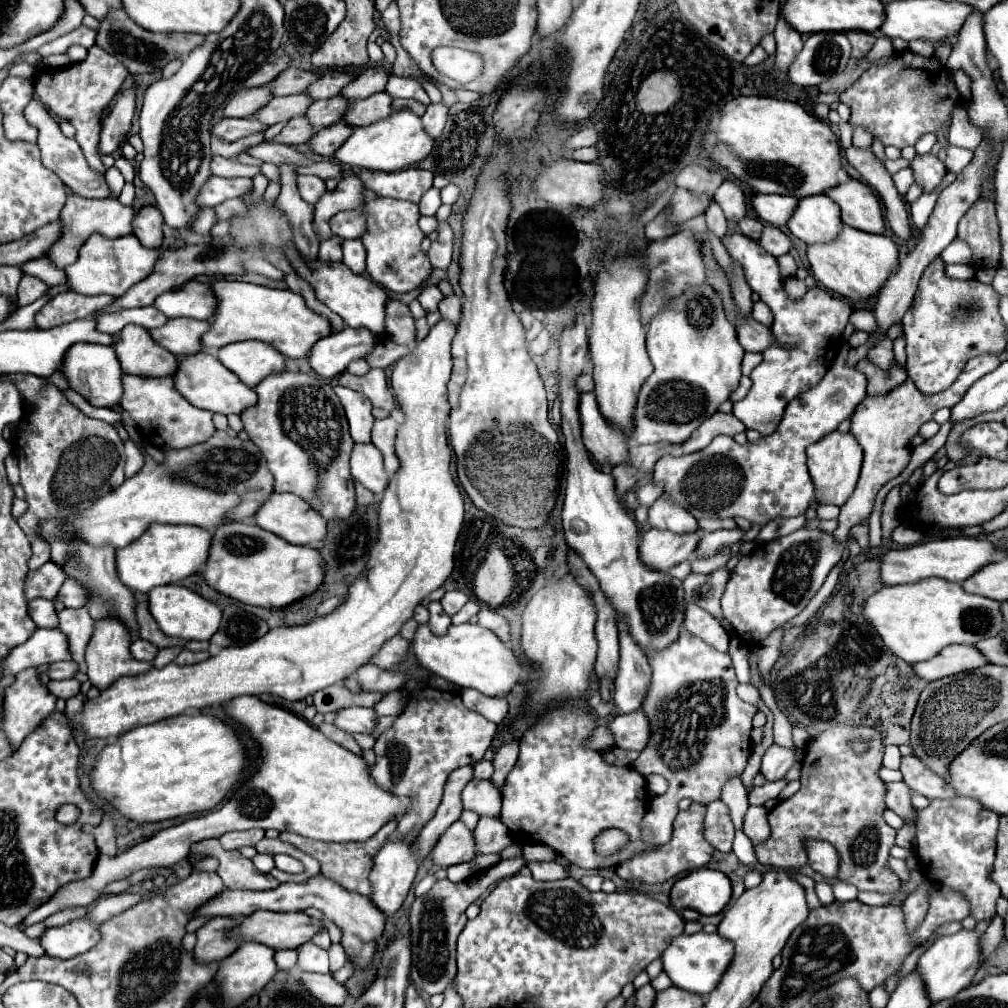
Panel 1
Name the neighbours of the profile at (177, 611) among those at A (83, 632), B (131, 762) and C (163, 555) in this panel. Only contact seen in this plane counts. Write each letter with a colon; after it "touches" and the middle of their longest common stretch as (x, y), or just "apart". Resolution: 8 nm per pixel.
A: apart
B: apart
C: touches (164, 584)

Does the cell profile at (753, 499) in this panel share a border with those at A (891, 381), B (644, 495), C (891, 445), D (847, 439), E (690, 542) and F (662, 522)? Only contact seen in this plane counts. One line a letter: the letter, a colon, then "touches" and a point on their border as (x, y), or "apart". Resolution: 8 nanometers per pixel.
A: touches (865, 379)
B: touches (657, 485)
C: touches (857, 406)
D: touches (806, 463)
E: apart
F: touches (680, 506)

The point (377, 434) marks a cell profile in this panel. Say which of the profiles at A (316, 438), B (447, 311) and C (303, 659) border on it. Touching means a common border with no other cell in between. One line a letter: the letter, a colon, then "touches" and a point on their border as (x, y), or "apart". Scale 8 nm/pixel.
A: apart
B: apart
C: touches (394, 449)

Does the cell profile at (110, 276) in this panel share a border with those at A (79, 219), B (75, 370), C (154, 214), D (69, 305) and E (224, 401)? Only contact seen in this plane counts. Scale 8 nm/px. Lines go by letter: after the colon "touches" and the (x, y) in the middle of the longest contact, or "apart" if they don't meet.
A: touches (88, 238)
B: apart
C: touches (143, 243)
D: touches (91, 295)
E: apart

